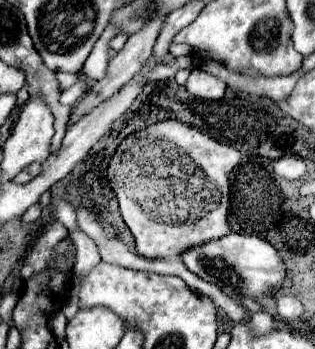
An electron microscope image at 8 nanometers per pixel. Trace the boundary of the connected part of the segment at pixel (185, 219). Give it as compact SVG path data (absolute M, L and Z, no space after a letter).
M160 121L144 131L126 137L116 149L108 167L108 179L116 191L122 217L130 227L138 253L142 257L170 259L178 257L204 241L228 235L228 207L230 207L230 173L242 161L242 153L230 145L214 141L198 129L180 121Z

